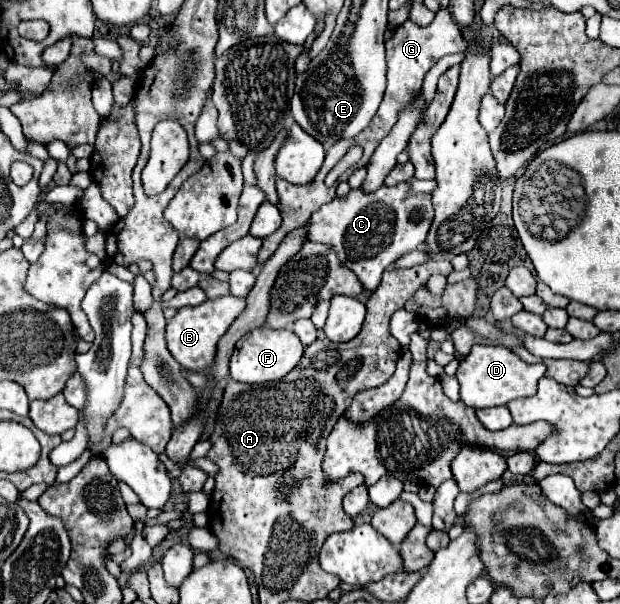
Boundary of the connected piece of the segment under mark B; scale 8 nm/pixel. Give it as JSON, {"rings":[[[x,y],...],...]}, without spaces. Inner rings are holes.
{"rings":[[[226,295],[226,297],[218,297],[218,299],[208,299],[196,307],[178,309],[178,313],[166,325],[168,351],[184,369],[204,371],[214,361],[218,339],[228,331],[230,323],[244,311],[244,305],[246,305],[244,299],[238,299],[234,295]]]}

